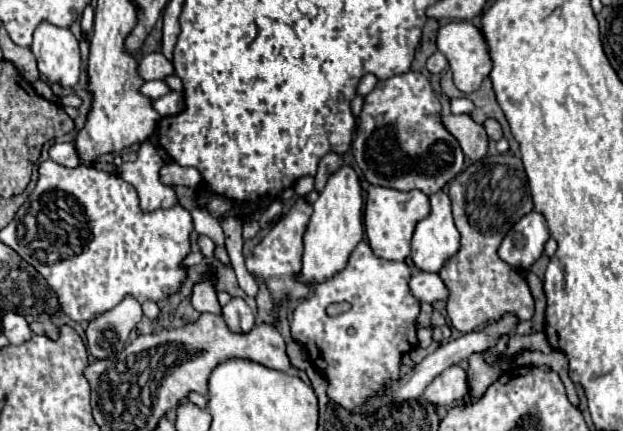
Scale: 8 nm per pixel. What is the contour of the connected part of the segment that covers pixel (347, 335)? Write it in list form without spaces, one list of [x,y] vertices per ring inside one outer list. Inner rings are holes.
[[[361,241],[349,257],[347,267],[339,277],[323,285],[315,285],[311,295],[303,299],[293,311],[291,319],[291,337],[307,351],[311,363],[327,377],[329,389],[327,395],[343,405],[345,409],[361,409],[367,399],[379,397],[385,391],[385,383],[389,379],[399,379],[401,357],[409,353],[417,345],[417,317],[419,317],[419,299],[409,289],[411,267],[405,261],[385,261],[373,255],[371,247]],[[329,303],[351,303],[351,309],[343,315],[329,317],[325,313],[325,305]]]

